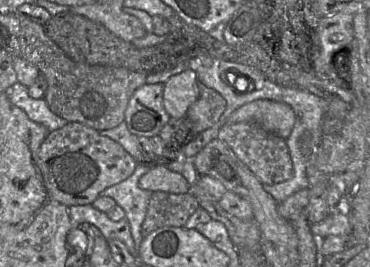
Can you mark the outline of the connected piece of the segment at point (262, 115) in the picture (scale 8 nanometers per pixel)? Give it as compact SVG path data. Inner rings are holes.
M255 100L235 110L227 123L253 122L266 131L287 139L294 128L295 113L284 102Z

